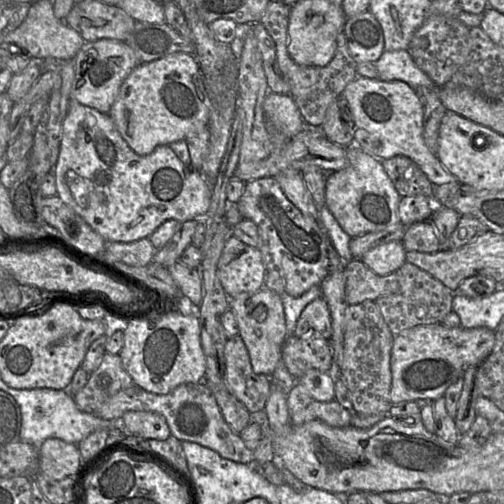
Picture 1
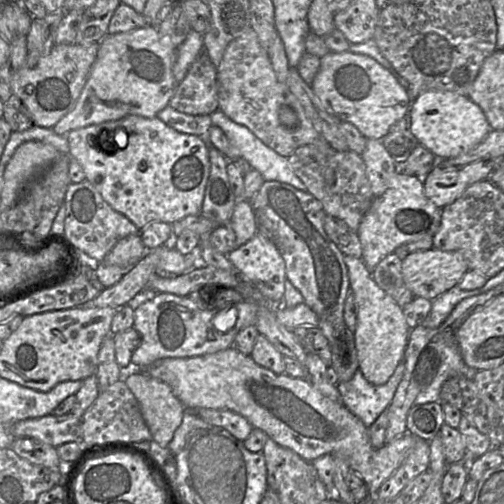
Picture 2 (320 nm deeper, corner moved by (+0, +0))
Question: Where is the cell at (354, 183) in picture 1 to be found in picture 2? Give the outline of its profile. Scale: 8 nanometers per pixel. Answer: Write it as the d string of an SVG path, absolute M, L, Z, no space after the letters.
M394 172L388 189L375 197L363 216L356 234L362 248L362 261L372 273L376 265L402 244L433 237L440 226L441 209L424 194L423 178Z

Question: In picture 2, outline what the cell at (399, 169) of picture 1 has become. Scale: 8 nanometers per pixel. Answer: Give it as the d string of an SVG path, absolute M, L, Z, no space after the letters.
M410 111L380 140L395 162L404 162L419 143L411 131Z

